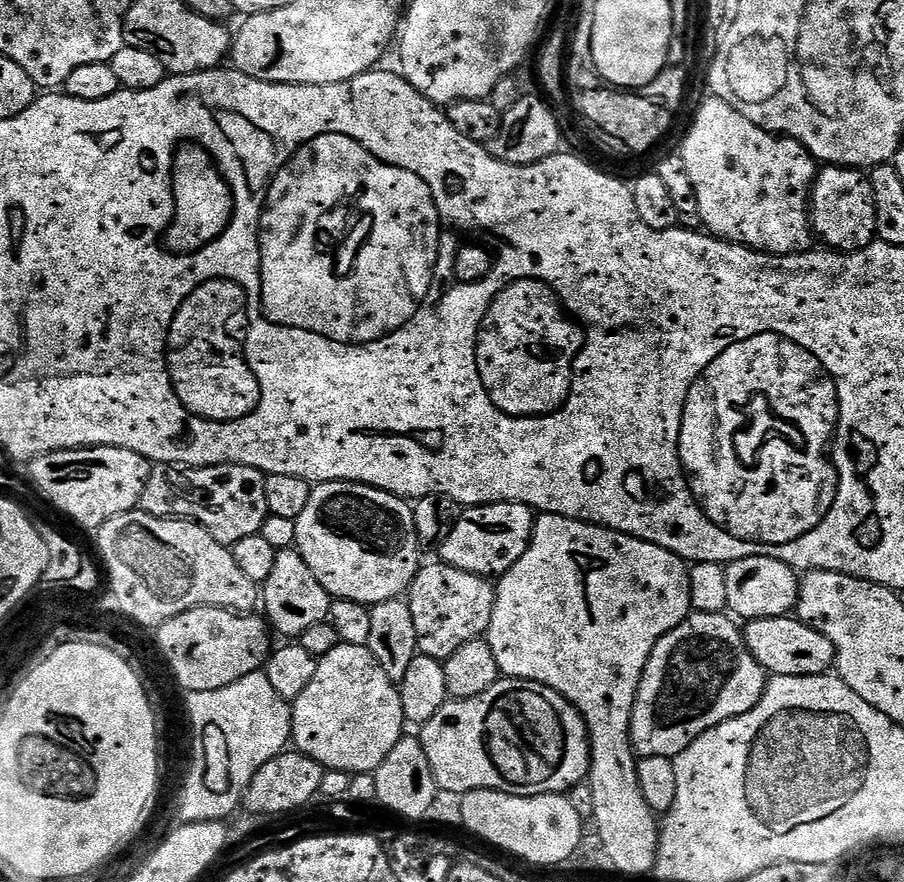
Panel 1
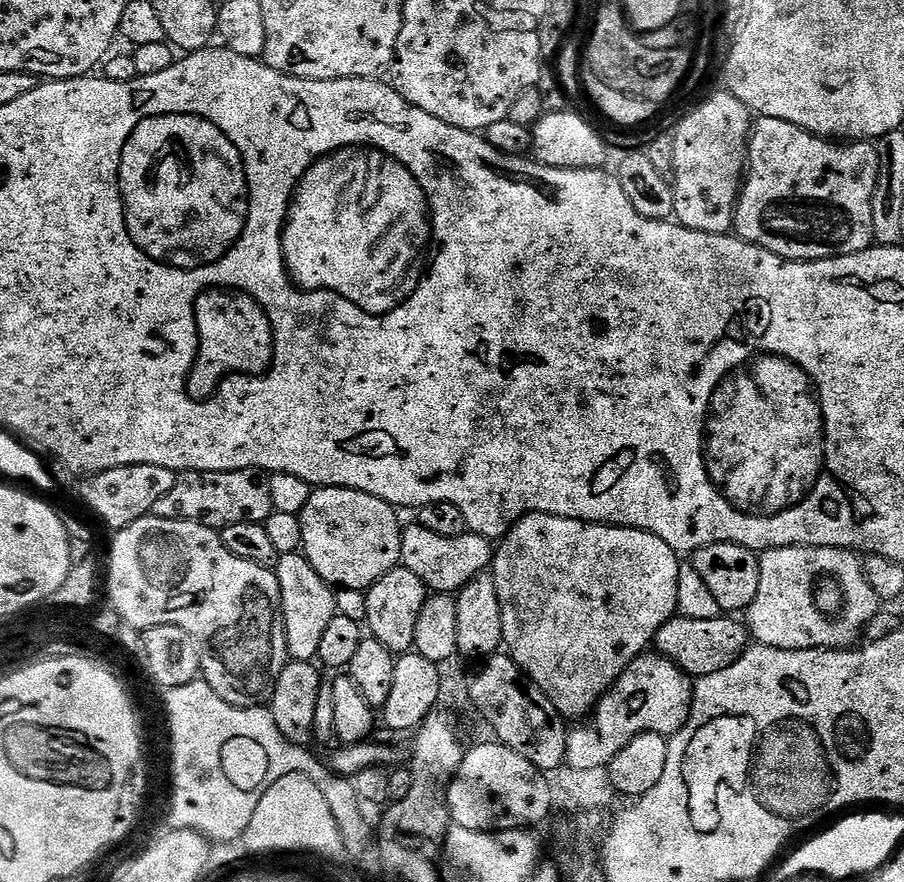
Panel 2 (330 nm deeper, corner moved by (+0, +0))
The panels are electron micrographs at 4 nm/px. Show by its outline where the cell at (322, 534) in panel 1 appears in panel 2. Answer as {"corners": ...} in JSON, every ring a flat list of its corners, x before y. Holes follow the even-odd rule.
{"corners":[[322,488,313,491,310,502,299,514,302,522,302,554,314,566,314,570,327,584,341,588,358,588,367,590,371,588,378,578,400,564,400,551,402,550,402,523,398,517,397,509,382,502,365,492,350,490,349,488]]}

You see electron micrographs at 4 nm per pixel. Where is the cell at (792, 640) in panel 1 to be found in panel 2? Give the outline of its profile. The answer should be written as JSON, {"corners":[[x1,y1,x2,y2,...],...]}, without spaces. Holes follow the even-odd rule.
{"corners":[[679,614,672,617,658,630,654,641,654,648,659,655,666,657,667,660,674,661,683,672,687,672,693,678,718,674,718,670,726,670,743,654,745,648,750,644,750,633,743,623,740,624,736,618,729,618,721,614,718,618,686,618]]}

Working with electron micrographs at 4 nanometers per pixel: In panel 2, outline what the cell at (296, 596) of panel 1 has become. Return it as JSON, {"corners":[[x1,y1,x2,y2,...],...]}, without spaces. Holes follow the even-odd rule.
{"corners":[[300,552,281,556,274,571,280,587,280,605,284,615,284,633,289,657,296,662,315,661,318,657,318,646,330,626,330,618,338,615,333,585,327,584]]}

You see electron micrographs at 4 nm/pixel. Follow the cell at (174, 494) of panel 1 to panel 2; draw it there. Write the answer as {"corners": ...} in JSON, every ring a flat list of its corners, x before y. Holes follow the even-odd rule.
{"corners":[[247,468,237,472,182,472,169,492,154,502,151,515,167,520,189,520,217,530,238,522,264,524,270,518,270,486,268,476]]}

